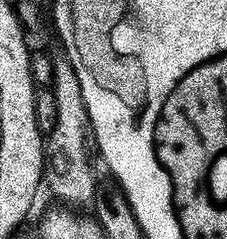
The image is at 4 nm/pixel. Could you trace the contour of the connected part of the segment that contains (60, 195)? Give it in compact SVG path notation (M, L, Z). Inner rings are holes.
M62 54L53 59L53 78L51 92L55 96L56 102L56 124L47 135L45 141L45 168L44 182L49 186L51 192L60 200L61 203L83 208L82 206L91 205L98 194L98 183L96 184L96 159L97 147L95 136L92 133L92 123L89 120L89 112L86 110L85 99L82 98L82 88L79 85L78 76L74 73L73 64Z

